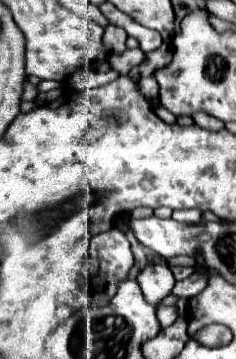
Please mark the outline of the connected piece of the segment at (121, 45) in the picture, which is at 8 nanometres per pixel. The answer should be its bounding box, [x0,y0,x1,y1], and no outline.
[103,26,127,54]

